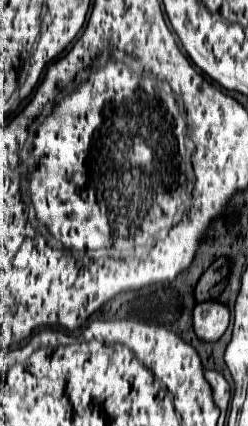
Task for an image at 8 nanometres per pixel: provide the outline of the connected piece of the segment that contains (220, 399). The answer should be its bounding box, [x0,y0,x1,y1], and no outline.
[205,370,231,410]

